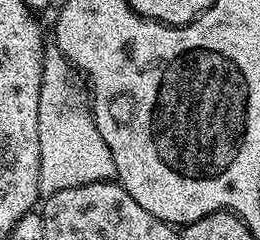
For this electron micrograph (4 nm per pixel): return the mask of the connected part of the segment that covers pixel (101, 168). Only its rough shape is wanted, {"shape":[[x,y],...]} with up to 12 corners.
{"shape":[[46,47],[42,193],[113,180],[115,158],[74,65]]}

